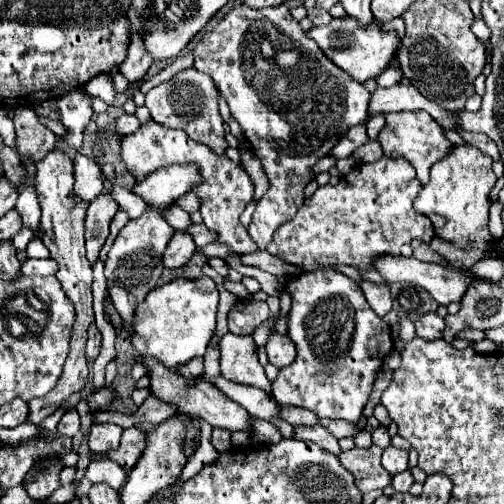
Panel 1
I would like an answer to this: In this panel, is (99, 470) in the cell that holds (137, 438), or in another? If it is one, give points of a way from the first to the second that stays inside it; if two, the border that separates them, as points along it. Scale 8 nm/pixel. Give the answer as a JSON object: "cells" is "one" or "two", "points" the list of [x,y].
{"cells":"two","points":[[91,462],[109,459],[115,461],[118,465],[120,465],[121,468],[124,468],[128,473]]}

